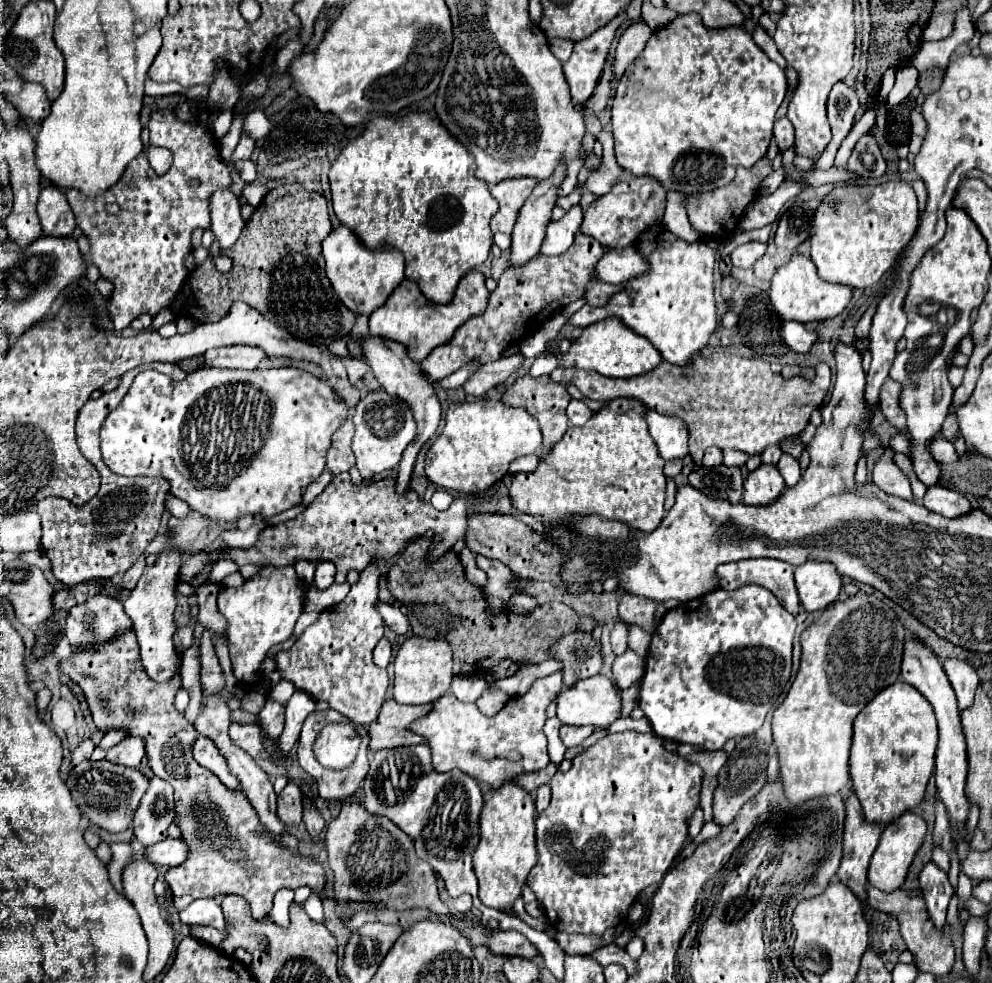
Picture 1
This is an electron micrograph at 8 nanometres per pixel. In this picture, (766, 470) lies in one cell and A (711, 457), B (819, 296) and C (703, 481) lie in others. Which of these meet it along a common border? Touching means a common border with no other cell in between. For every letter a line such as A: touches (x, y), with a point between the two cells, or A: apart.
A: apart
B: apart
C: touches (742, 490)

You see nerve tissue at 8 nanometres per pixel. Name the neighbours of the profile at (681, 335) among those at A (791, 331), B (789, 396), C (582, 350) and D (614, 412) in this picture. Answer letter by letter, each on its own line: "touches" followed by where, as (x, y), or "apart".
A: apart
B: touches (681, 365)
C: touches (631, 330)
D: apart

